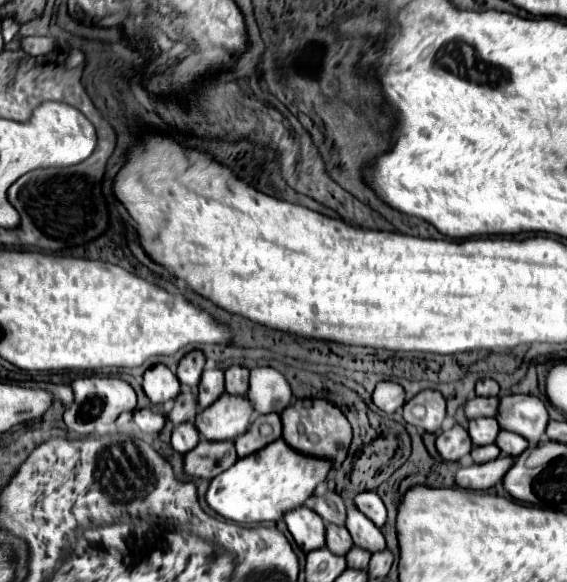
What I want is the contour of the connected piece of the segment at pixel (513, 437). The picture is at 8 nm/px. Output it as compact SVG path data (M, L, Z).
M502 429L502 431L498 433L496 445L500 447L502 455L512 455L512 457L518 457L522 451L526 451L528 441L526 441L522 435L518 435L518 433L512 433L512 431Z

